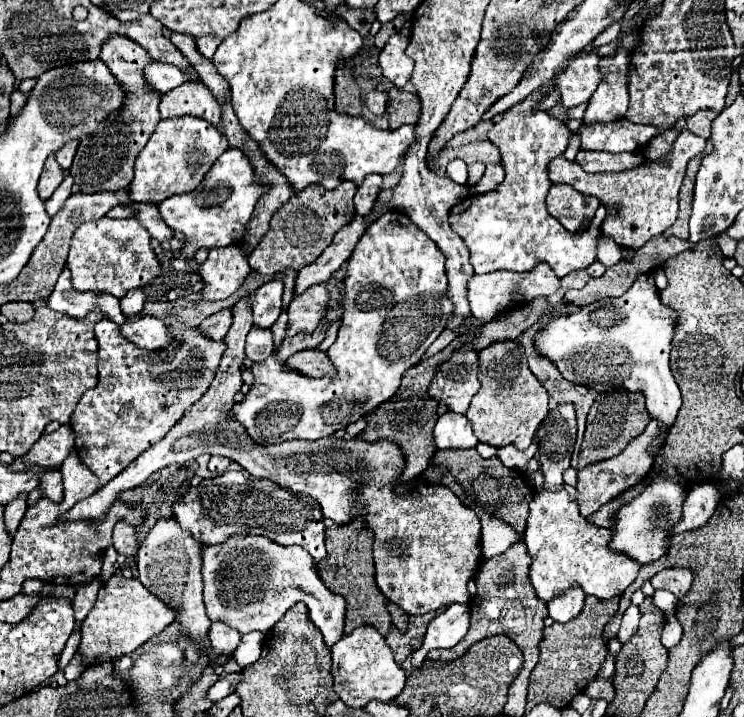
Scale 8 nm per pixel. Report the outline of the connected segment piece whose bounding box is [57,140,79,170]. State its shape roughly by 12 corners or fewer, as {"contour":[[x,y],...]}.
{"contour":[[79,142],[65,144],[57,152],[57,162],[69,170]]}

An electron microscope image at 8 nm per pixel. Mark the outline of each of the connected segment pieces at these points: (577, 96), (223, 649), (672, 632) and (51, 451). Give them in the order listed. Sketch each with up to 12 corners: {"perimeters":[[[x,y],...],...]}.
{"perimeters":[[[581,52],[555,76],[563,106],[589,102],[600,56]],[[215,622],[209,642],[215,654],[231,658],[241,636]],[[675,614],[665,622],[661,642],[667,650],[681,640],[681,624]],[[73,432],[43,434],[25,454],[31,464],[61,464],[73,450]]]}

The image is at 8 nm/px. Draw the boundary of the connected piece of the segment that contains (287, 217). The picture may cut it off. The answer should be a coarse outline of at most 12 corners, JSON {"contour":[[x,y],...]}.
{"contour":[[353,182],[293,192],[249,254],[273,276],[315,262],[355,218]]}

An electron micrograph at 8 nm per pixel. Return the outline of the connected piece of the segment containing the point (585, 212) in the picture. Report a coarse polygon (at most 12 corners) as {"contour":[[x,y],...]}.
{"contour":[[553,184],[549,214],[567,230],[595,216],[599,200]]}

